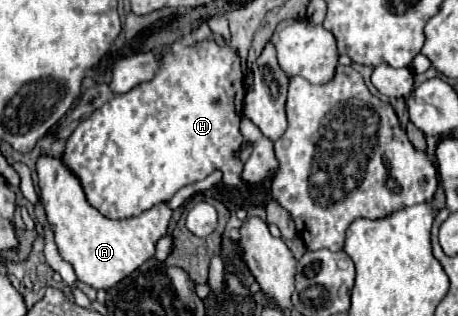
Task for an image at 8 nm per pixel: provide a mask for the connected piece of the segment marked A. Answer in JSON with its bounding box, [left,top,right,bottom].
[37,156,173,290]

